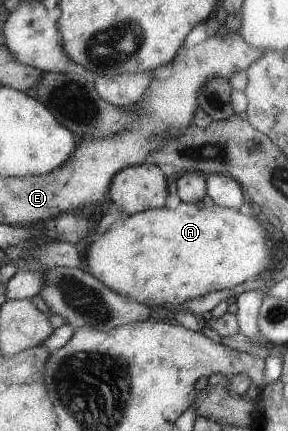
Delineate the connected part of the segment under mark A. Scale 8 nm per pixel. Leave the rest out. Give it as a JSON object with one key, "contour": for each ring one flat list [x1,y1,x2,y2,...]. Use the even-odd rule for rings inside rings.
{"contour":[[179,201,173,210,153,208,123,217,120,226,110,227,103,233,93,232,86,246,82,267,92,273,101,284,127,300,143,303,147,300,165,307,183,302,194,303,213,291,227,290,247,279,257,278,271,262,272,252,267,245,264,225,255,217,243,215,234,208,219,205,211,208,196,208,195,205]]}

